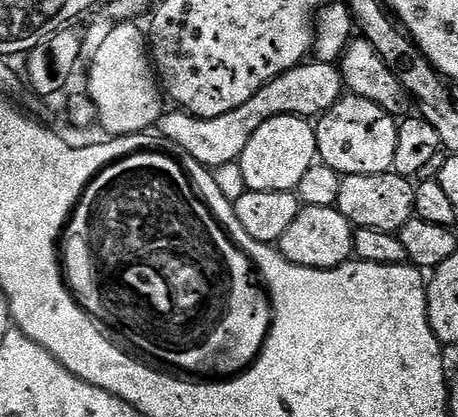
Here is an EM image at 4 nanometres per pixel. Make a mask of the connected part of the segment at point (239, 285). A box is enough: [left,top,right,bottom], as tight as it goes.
[62,152,268,376]

